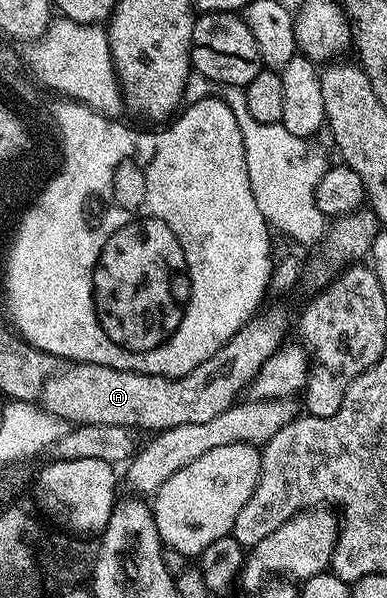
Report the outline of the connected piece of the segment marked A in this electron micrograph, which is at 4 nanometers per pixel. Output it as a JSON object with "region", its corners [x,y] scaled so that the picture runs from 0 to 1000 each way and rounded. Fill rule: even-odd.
{"region":[[[690,518],[661,523],[649,537],[636,538],[615,555],[610,555],[589,572],[574,579],[561,589],[550,589],[550,595],[540,595],[540,602],[530,602],[530,609],[519,609],[509,615],[499,615],[499,622],[470,625],[463,632],[424,632],[419,625],[359,625],[349,619],[305,619],[289,612],[271,609],[240,609],[238,605],[199,605],[191,609],[165,610],[165,619],[152,619],[142,627],[124,630],[111,640],[111,652],[98,662],[114,686],[137,689],[137,696],[158,696],[168,704],[186,709],[217,712],[220,709],[302,709],[359,719],[390,719],[388,722],[408,722],[434,719],[437,716],[457,716],[457,709],[519,709],[527,702],[550,702],[550,696],[571,696],[571,689],[581,689],[597,677],[605,677],[618,657],[636,654],[649,644],[649,637],[664,629],[664,622],[674,619],[674,609],[685,609],[685,602],[695,602],[695,595],[705,595],[705,589],[716,589],[721,580],[734,577],[742,559],[742,525],[731,518]]]}

